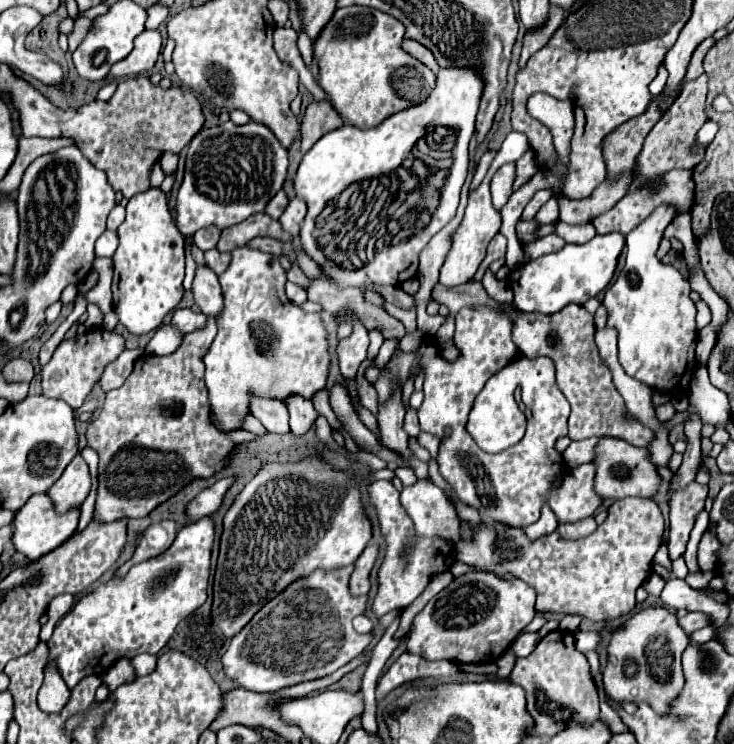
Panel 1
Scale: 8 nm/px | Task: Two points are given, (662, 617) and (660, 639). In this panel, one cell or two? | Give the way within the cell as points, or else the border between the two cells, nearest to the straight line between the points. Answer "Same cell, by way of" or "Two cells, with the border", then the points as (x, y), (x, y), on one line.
Same cell, by way of (656, 623)

